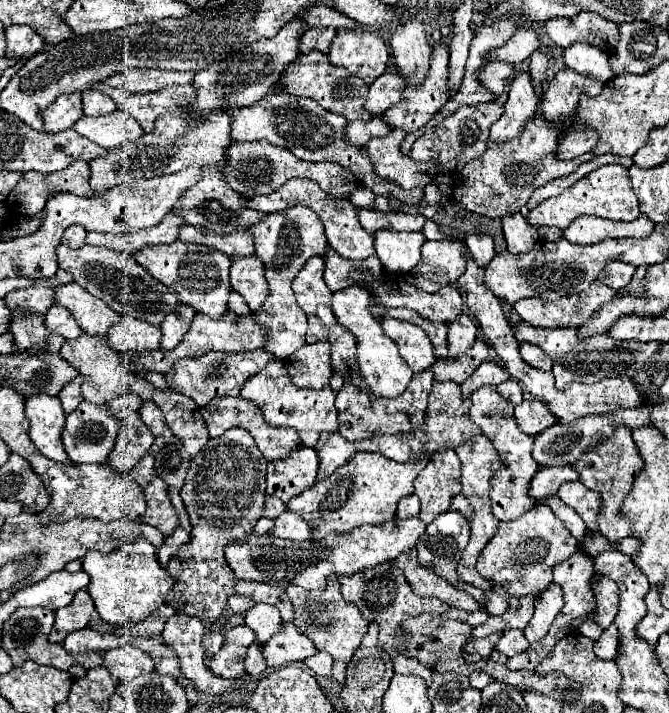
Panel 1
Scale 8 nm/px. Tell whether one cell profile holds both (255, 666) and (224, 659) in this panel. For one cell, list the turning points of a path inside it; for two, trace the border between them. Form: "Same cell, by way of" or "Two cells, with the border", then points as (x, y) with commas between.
Two cells, with the border (245, 673), (244, 661), (247, 657), (248, 647), (251, 646), (253, 642), (256, 641)

